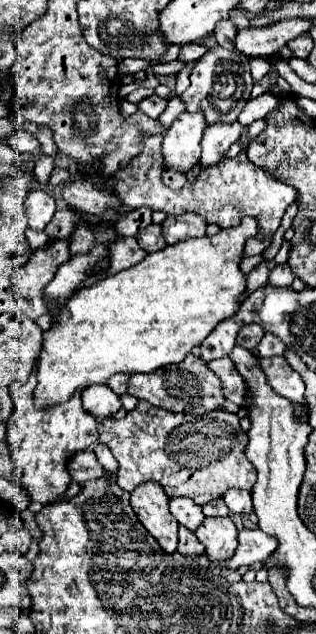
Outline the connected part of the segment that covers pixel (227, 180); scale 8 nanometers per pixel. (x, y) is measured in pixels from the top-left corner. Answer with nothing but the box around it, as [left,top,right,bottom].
[107,135,295,255]

